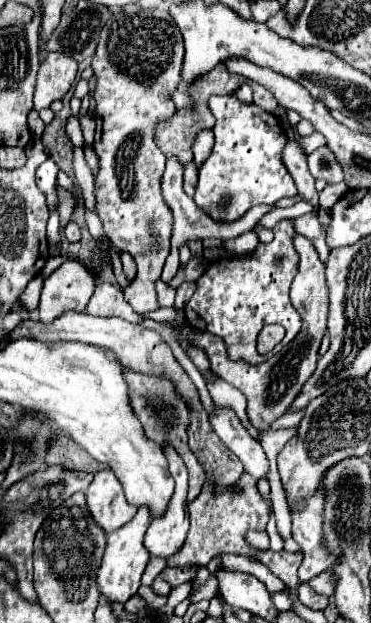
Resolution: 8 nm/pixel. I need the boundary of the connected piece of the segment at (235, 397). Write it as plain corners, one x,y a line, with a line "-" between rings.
213,376
211,382
207,382
207,388
209,388
209,394
211,394
211,398
215,400
215,404
233,408
233,410
237,412
237,416
239,416
241,423
247,428
249,434
253,434
255,439
259,441
260,433
251,426
246,413
247,402
245,402
245,396
243,396
237,388
225,384
225,382
223,382
221,378
217,378
217,376

